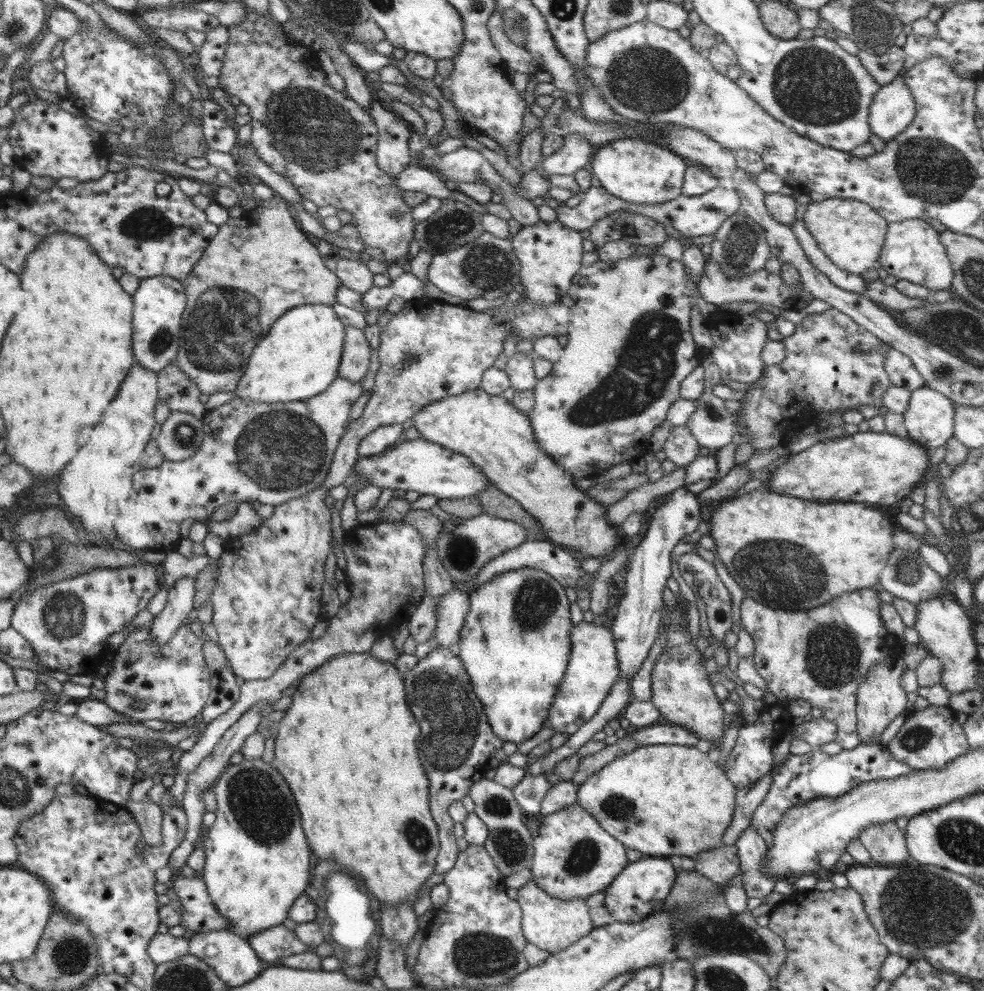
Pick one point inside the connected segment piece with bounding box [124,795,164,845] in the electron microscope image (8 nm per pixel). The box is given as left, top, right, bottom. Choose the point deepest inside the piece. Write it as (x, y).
(149, 815)

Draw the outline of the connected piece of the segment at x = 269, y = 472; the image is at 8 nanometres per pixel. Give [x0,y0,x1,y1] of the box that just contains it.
[116,376,362,556]

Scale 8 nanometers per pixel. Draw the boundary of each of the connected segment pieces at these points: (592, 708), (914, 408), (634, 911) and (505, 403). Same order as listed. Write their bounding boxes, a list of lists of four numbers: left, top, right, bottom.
[[541,621,620,736],[904,387,956,454],[604,857,676,922],[409,388,624,558]]

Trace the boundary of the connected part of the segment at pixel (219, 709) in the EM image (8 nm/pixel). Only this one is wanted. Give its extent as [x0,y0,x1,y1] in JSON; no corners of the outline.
[202,637,241,725]

